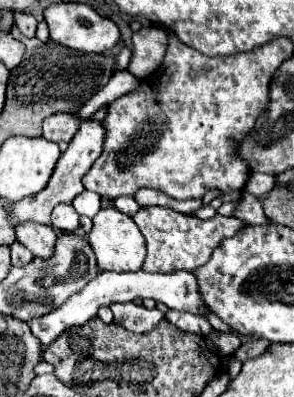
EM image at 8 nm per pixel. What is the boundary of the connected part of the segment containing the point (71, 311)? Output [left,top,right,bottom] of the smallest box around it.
[29,269,207,345]

